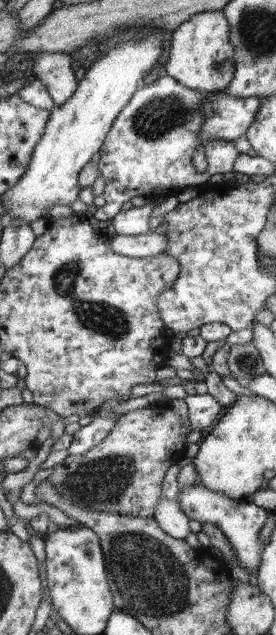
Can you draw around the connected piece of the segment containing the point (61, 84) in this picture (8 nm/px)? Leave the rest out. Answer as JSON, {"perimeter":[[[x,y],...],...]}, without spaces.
{"perimeter":[[[42,53],[35,60],[35,78],[46,84],[56,107],[65,105],[78,89],[77,76],[71,67],[73,61],[73,56],[67,53]]]}

